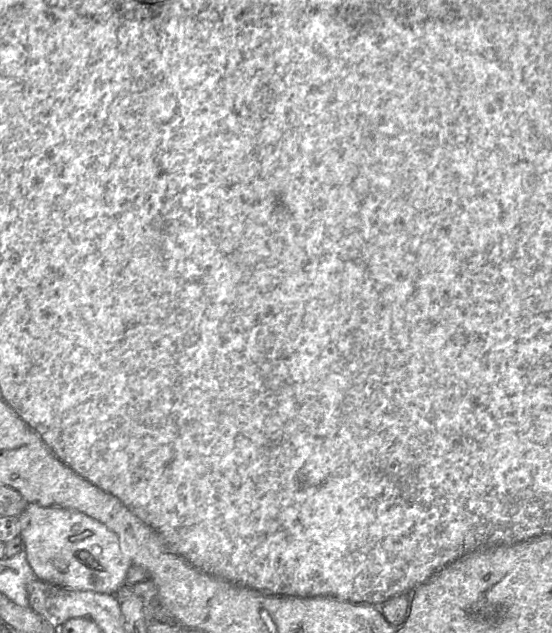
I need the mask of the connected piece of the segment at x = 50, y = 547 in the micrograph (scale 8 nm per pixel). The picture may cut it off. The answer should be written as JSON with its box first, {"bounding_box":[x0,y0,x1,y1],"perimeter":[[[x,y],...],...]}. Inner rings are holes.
{"bounding_box":[18,504,131,595],"perimeter":[[[31,504],[18,516],[20,537],[27,561],[37,579],[70,590],[94,591],[115,595],[126,584],[126,575],[131,561],[122,552],[117,535],[98,520],[74,509],[43,507]]]}

